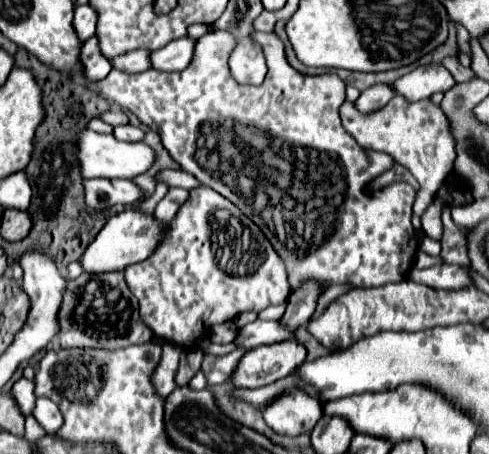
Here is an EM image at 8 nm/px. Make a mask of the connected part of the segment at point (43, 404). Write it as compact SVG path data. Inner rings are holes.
M44 396L36 400L36 406L32 410L32 416L40 422L40 426L48 434L54 434L62 426L62 414L60 414L60 410L56 408L56 404L52 400L48 400Z

